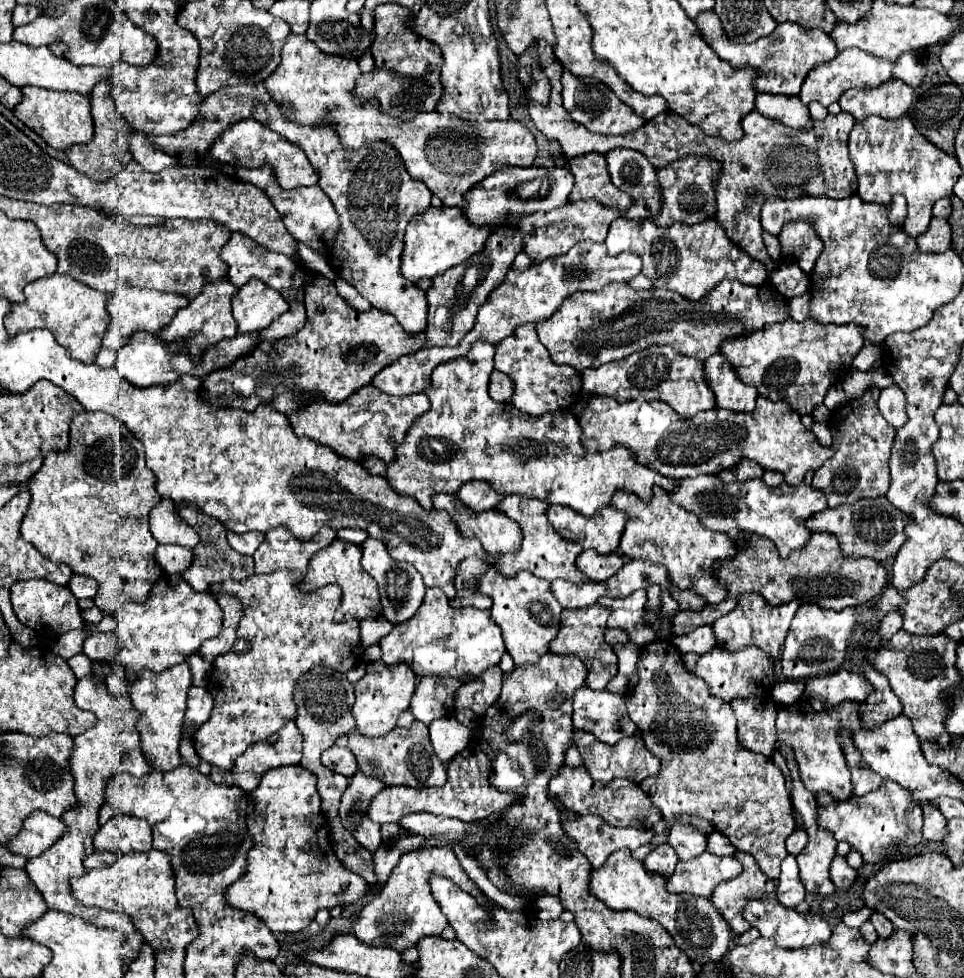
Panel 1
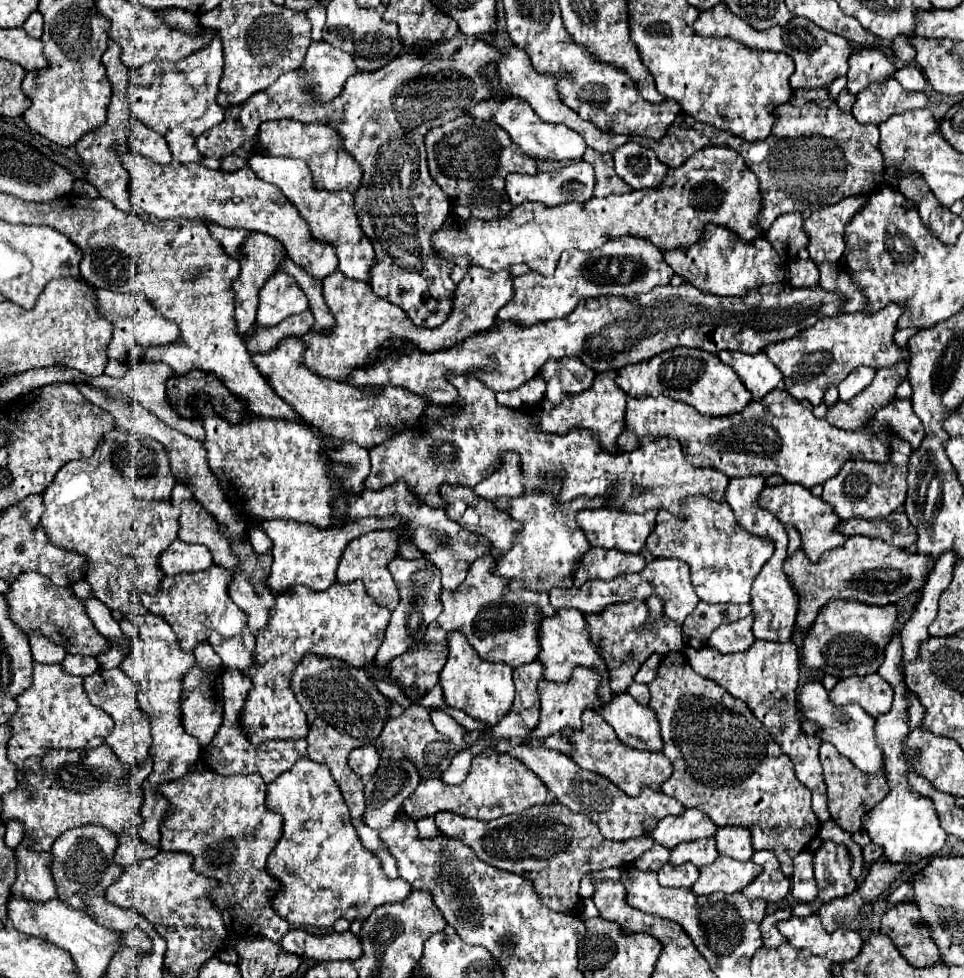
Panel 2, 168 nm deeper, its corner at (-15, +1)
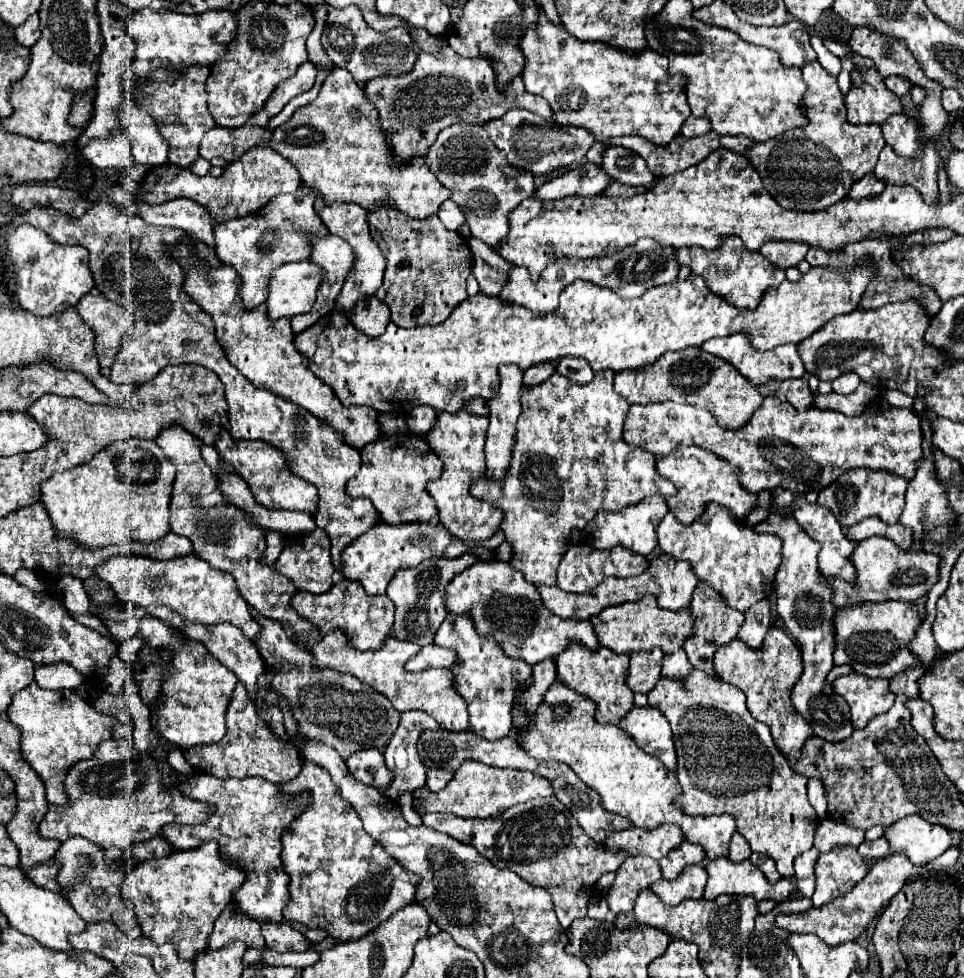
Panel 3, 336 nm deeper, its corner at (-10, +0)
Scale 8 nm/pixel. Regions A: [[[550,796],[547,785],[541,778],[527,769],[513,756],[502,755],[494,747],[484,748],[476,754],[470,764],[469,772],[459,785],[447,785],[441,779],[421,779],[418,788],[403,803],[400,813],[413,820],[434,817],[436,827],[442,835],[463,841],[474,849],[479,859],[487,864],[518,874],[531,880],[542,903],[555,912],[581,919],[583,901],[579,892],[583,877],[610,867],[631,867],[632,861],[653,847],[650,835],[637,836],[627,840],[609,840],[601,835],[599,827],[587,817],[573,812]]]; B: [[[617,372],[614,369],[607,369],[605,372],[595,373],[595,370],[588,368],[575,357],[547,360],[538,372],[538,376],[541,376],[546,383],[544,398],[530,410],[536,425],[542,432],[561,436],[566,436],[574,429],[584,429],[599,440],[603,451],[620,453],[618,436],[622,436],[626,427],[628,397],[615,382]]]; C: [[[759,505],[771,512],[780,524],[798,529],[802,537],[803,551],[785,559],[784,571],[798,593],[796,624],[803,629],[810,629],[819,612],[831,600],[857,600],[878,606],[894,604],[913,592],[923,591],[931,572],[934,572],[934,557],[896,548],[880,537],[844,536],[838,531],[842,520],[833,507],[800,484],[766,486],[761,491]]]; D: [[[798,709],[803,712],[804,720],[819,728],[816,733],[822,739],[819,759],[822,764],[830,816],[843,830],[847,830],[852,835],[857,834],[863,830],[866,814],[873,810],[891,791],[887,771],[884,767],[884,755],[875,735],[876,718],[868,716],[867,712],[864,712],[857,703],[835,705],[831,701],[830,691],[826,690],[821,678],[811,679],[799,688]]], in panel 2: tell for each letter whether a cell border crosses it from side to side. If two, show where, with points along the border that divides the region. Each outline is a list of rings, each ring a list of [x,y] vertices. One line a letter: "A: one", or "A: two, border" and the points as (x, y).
A: two, border (548, 799), (518, 813), (490, 820), (465, 817), (446, 810), (439, 811), (434, 817)
B: two, border (596, 373), (592, 379), (592, 384), (582, 391), (565, 395), (556, 403), (544, 398)
C: two, border (847, 537), (842, 545), (828, 550), (815, 562), (811, 561), (803, 551)
D: two, border (822, 741), (828, 741), (865, 772), (873, 772), (883, 767)

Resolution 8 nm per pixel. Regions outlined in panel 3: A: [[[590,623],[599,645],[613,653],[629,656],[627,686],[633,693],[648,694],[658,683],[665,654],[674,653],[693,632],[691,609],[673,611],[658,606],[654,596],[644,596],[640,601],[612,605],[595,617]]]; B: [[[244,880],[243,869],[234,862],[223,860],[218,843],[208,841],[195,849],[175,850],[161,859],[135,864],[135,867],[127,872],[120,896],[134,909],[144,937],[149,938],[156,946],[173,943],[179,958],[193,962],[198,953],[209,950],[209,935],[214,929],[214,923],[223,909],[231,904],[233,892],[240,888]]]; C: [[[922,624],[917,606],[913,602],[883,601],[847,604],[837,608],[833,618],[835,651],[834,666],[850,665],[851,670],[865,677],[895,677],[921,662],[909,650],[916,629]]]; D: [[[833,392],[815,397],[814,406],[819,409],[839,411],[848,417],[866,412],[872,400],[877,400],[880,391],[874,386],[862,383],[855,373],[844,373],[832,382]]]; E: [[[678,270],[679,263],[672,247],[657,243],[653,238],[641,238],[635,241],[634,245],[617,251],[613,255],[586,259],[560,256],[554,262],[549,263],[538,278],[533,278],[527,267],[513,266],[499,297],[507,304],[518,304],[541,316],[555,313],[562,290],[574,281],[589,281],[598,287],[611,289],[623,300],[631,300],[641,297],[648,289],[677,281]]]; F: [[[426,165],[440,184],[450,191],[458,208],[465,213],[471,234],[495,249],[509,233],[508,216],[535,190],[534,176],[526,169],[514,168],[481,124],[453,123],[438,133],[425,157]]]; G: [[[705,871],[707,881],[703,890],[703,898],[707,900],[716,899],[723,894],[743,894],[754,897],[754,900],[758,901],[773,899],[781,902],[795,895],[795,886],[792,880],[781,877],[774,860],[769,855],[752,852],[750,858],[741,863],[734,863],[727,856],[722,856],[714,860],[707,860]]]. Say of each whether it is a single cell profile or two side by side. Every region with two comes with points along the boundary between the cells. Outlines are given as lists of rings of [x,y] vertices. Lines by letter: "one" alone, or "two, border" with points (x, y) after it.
A: two, border (665, 653), (658, 647), (655, 647), (645, 651), (633, 652), (629, 656)
B: one
C: one
D: two, border (861, 382), (852, 392), (847, 394), (833, 392)
E: one
F: one
G: two, border (748, 860), (755, 864), (770, 882), (773, 883), (782, 878)

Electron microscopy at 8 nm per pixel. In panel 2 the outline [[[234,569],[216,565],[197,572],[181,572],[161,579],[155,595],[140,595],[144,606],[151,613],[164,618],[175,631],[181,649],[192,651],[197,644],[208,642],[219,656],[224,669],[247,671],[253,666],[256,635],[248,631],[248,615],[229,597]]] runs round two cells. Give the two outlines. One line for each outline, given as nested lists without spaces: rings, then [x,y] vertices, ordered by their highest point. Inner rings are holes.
[[[216,565],[197,572],[181,572],[161,579],[155,595],[140,595],[144,606],[151,613],[164,618],[175,631],[181,649],[192,651],[197,644],[207,641],[208,633],[216,630],[223,638],[231,638],[247,627],[248,615],[229,597],[234,569]]]
[[[246,627],[231,638],[223,638],[213,630],[208,633],[206,642],[212,646],[214,654],[219,656],[224,669],[247,671],[247,668],[253,666],[256,635]]]

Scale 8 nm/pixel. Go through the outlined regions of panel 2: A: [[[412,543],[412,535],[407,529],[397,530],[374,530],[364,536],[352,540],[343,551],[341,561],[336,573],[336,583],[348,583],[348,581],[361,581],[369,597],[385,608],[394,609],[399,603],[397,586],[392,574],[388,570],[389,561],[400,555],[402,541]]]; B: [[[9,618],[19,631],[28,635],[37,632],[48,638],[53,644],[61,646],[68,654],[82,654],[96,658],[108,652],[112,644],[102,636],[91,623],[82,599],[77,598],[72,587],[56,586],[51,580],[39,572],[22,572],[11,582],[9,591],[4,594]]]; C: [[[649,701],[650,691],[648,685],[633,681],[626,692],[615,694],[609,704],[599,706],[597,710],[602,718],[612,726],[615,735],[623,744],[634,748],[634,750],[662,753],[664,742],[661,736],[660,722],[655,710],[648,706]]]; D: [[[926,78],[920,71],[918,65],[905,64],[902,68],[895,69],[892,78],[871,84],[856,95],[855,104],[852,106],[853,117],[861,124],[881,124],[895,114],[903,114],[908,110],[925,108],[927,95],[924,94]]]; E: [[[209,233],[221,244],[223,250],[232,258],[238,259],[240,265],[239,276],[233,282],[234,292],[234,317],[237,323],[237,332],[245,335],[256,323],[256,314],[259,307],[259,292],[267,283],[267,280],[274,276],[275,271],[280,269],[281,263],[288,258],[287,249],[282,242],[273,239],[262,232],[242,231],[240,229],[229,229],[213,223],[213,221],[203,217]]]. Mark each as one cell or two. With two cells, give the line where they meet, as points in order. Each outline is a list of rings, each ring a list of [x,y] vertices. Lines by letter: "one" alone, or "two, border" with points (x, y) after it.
A: one
B: one
C: two, border (626, 690), (640, 703), (647, 705)
D: two, border (891, 78), (896, 79), (906, 89), (922, 91)
E: two, border (250, 233), (239, 246), (239, 258)

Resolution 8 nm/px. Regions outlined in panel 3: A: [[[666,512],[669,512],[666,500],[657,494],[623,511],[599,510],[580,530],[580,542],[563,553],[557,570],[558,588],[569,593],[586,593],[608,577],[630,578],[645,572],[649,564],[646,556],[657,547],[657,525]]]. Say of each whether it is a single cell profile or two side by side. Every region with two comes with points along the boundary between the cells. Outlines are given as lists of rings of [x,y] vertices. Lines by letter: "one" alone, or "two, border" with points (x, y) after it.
A: two, border (580, 542), (585, 542), (599, 549), (620, 545), (645, 556)

